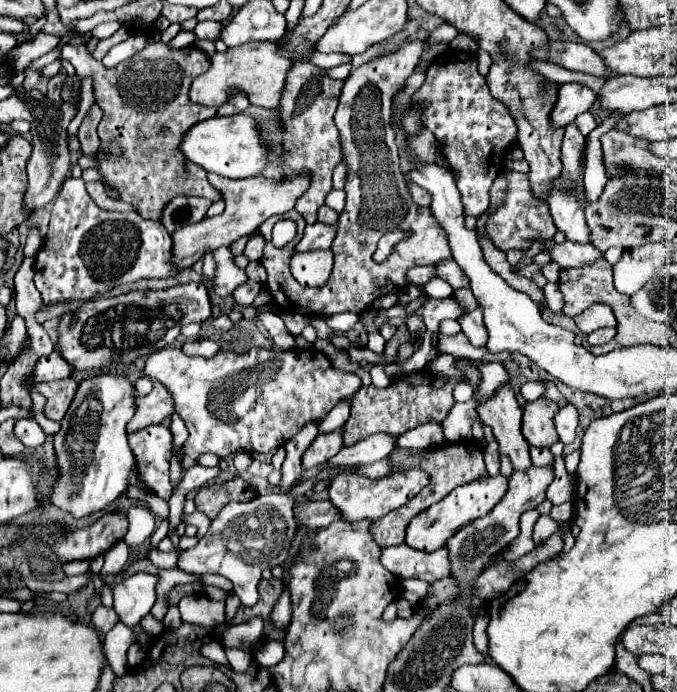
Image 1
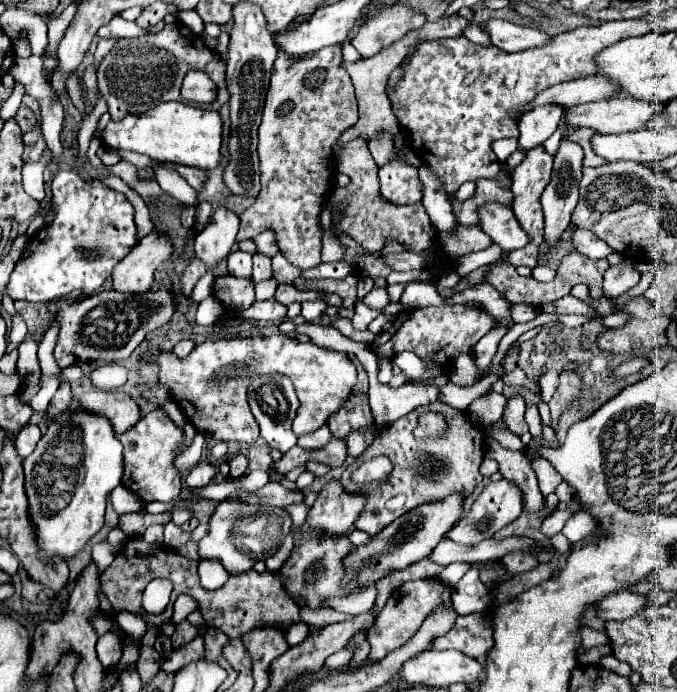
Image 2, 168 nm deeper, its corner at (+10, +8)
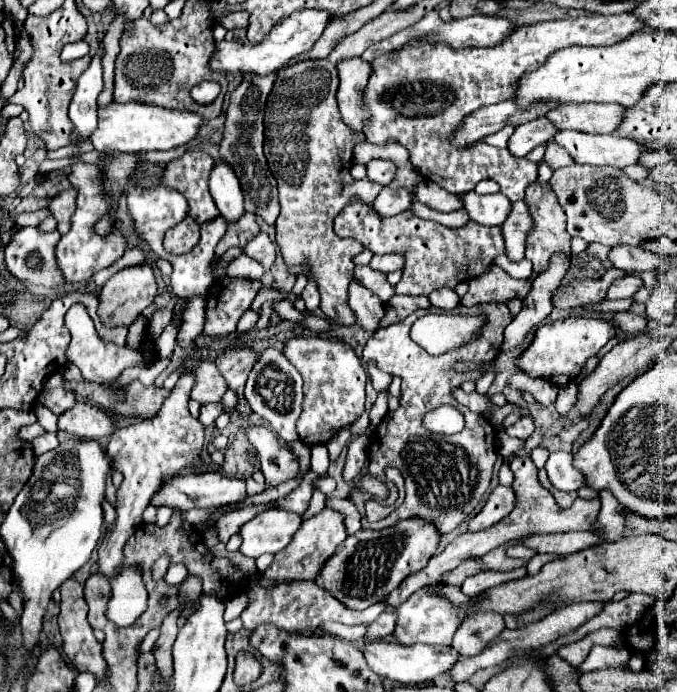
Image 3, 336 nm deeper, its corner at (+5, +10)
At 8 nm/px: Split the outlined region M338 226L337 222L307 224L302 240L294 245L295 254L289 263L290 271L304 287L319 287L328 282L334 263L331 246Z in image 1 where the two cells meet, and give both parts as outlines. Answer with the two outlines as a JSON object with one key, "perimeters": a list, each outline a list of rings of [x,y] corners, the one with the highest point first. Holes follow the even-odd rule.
{"perimeters":[[[[315,222],[307,224],[302,240],[294,245],[295,252],[307,252],[316,249],[331,249],[333,241],[337,234],[337,222],[327,224],[324,222]]],[[[316,249],[295,252],[289,264],[292,276],[304,287],[313,288],[328,282],[333,263],[331,249]]]]}

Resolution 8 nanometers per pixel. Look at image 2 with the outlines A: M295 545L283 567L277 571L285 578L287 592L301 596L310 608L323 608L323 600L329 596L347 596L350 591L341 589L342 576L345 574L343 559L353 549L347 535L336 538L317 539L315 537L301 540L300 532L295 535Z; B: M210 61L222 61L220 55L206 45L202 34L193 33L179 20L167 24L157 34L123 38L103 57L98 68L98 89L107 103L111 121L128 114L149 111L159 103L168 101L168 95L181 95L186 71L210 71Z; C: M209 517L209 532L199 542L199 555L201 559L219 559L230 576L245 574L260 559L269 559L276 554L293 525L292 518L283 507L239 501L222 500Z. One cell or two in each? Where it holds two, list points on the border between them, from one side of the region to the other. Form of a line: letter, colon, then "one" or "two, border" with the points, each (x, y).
A: one
B: one
C: one

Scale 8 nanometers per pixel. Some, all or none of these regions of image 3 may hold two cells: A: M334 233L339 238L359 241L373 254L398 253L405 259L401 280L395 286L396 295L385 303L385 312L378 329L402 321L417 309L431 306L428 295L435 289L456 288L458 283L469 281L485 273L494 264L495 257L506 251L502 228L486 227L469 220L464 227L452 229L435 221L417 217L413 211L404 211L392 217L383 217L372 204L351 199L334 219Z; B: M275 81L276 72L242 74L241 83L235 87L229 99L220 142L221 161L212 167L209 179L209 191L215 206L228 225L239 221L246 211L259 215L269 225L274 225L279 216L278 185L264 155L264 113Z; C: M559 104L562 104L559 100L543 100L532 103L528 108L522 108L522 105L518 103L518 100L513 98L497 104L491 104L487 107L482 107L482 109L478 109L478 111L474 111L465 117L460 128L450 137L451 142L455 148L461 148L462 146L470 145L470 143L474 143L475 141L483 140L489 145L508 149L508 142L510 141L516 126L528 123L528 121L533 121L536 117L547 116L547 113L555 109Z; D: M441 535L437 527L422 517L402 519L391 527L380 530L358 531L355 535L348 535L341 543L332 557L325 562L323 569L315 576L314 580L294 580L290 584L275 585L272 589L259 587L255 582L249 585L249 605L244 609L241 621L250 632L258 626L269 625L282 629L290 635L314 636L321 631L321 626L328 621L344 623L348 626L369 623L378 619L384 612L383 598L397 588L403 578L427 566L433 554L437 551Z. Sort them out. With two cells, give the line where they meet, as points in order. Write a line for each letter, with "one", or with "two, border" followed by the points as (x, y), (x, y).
A: two, border (396, 294), (412, 295), (427, 296)
B: two, border (221, 161), (232, 170), (240, 184), (245, 211)
C: two, border (515, 127), (511, 125), (503, 126), (498, 131), (488, 134), (481, 139)
D: two, border (314, 580), (319, 587), (330, 592), (348, 608), (361, 609), (374, 602), (381, 602)

